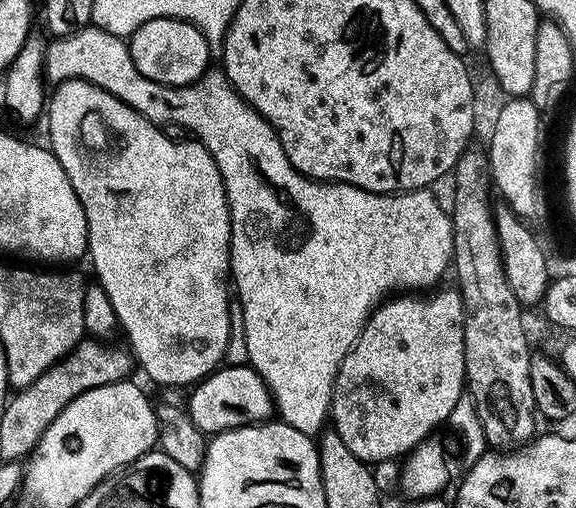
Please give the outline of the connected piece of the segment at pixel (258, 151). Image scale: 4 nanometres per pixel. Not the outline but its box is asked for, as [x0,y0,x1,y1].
[45,26,453,436]

